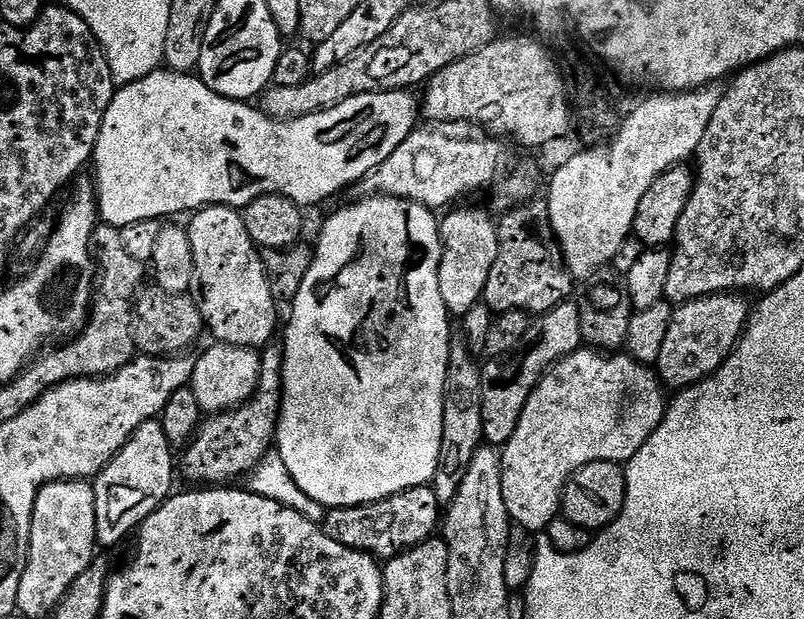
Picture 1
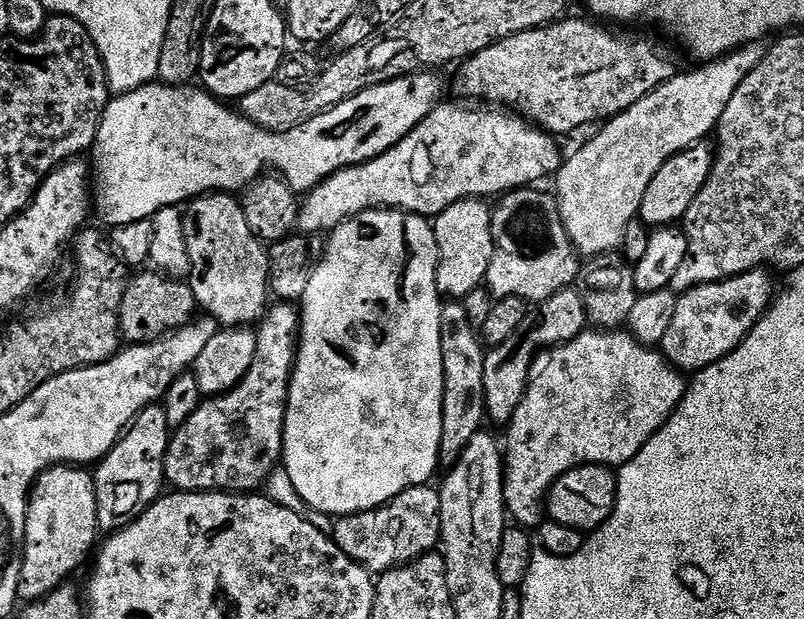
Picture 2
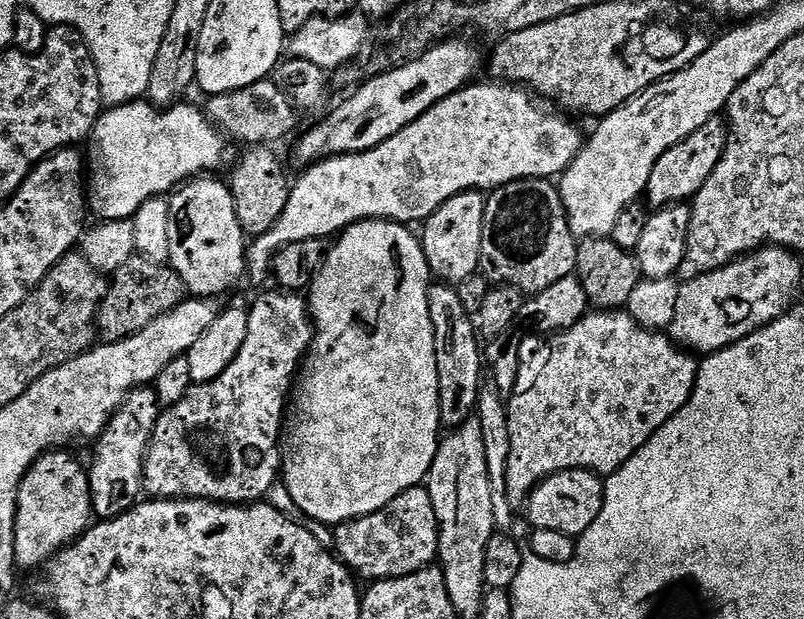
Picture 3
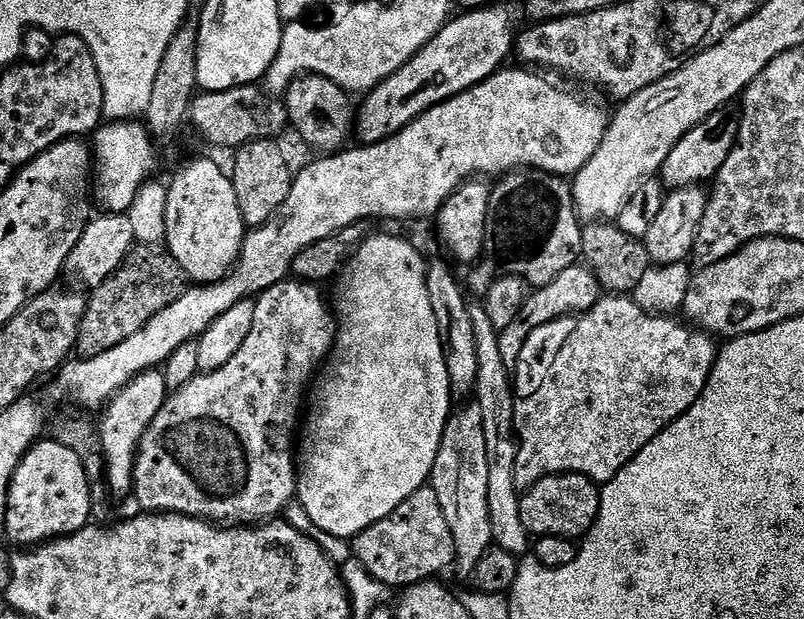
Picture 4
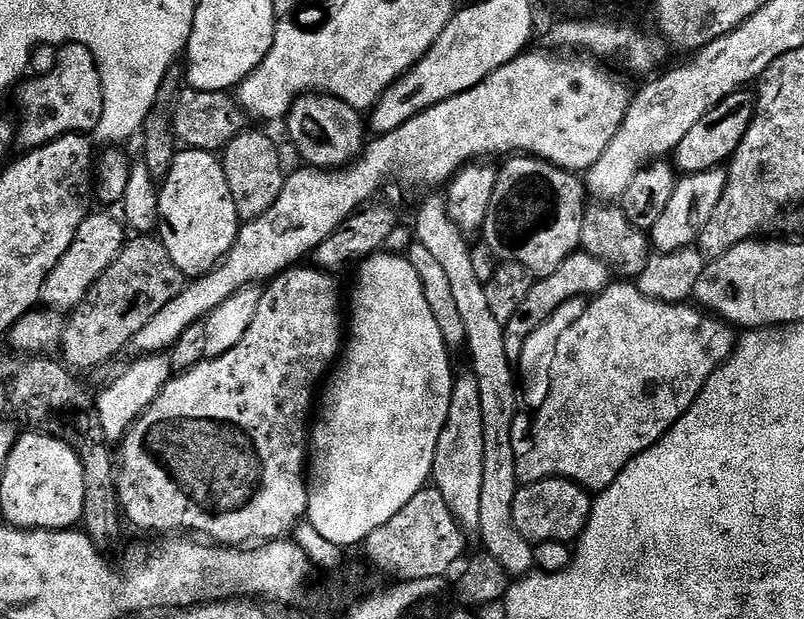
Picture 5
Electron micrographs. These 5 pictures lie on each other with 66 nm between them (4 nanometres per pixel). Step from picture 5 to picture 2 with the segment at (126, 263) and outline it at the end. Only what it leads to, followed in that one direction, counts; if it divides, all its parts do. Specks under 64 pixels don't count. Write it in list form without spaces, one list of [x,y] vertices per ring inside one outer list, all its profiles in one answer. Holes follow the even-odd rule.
[[[148,270],[137,271],[140,273],[129,282],[124,297],[121,300],[119,297],[118,300],[120,330],[129,345],[150,344],[154,340],[161,340],[169,332],[193,323],[197,315],[195,312],[198,312],[191,283],[173,280],[171,276],[165,276],[159,270],[144,271]]]

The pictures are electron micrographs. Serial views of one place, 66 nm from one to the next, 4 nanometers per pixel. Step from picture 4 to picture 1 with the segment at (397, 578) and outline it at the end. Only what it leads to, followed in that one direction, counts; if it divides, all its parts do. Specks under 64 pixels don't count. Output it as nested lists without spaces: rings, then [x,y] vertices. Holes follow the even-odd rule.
[[[431,487],[411,488],[380,500],[377,504],[363,504],[357,508],[329,508],[322,525],[324,533],[334,542],[345,544],[359,552],[367,552],[387,562],[408,548],[418,546],[437,531],[442,520],[442,505]]]

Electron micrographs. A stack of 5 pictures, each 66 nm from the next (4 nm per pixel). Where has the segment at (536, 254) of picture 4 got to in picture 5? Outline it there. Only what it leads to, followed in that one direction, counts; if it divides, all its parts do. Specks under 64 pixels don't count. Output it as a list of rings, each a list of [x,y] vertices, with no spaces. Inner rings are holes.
[[[513,155],[499,165],[494,186],[494,198],[490,198],[490,214],[482,229],[482,240],[490,246],[497,261],[522,266],[532,277],[549,276],[580,248],[582,218],[586,207],[586,184],[575,172],[554,166],[537,156]]]

